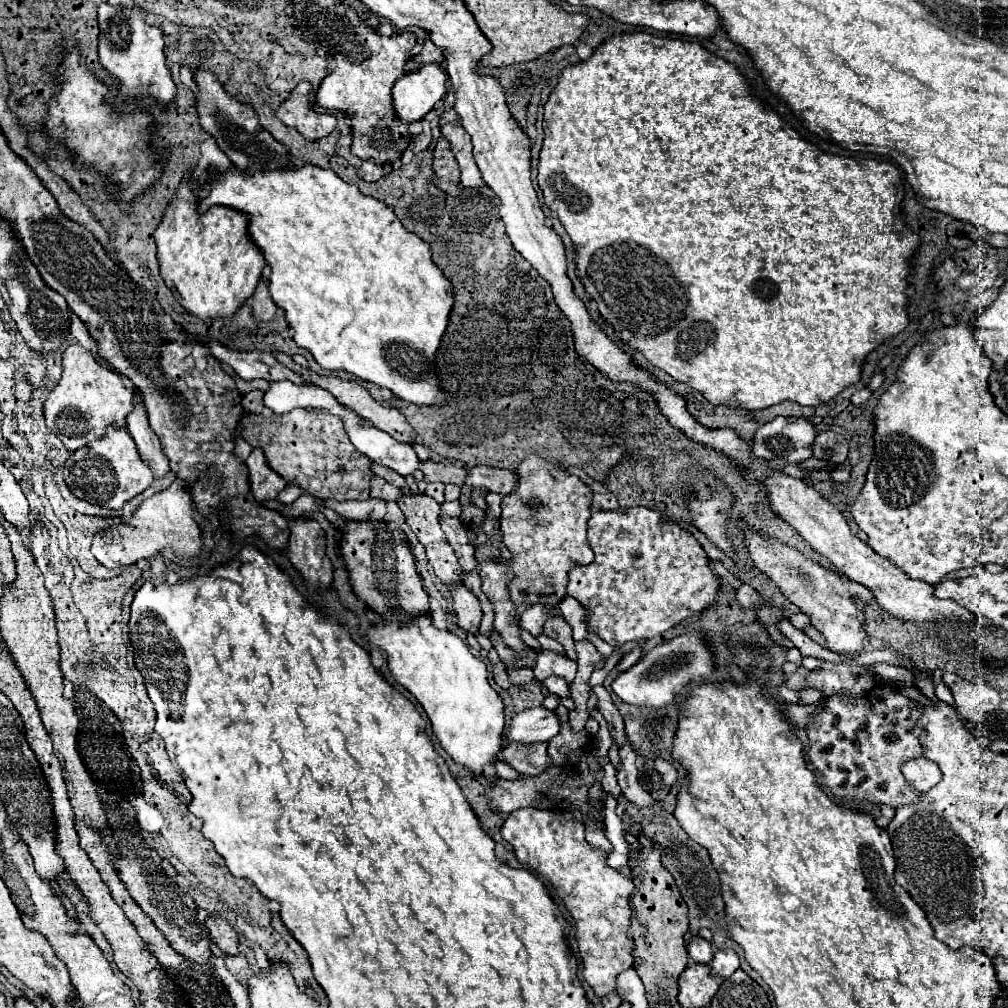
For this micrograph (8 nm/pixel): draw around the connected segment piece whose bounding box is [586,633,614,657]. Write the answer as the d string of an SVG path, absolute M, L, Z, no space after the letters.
M594 633L588 634L586 638L594 644L598 652L603 656L609 657L613 653L614 648L607 642L604 642L602 639L598 638L598 636Z

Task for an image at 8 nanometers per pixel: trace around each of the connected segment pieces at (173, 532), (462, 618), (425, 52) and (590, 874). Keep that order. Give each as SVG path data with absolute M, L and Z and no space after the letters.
M174 480L170 488L164 492L148 498L138 506L132 516L130 524L118 524L110 530L98 532L92 542L94 558L106 568L120 568L136 564L142 558L154 558L156 554L164 552L166 548L172 550L182 560L192 560L202 552L200 542L200 528L192 518L192 496L188 486L182 484L184 480Z
M464 586L460 592L452 592L454 610L458 618L458 626L470 634L478 634L478 626L482 620L482 608L478 598Z
M430 40L424 42L424 48L418 56L414 56L414 62L418 66L426 66L426 64L442 64L444 62L444 56L440 52L440 48L434 48L434 44Z
M520 808L512 812L506 822L502 824L502 838L512 844L514 856L522 866L528 866L536 874L544 876L572 914L576 922L576 940L580 946L582 956L582 976L592 986L596 996L606 996L608 992L616 990L616 978L620 972L634 966L634 944L628 938L628 926L630 926L630 896L634 892L634 882L626 876L622 876L618 870L610 868L606 864L606 854L600 848L592 848L584 838L584 824L580 820L574 820L572 812L560 810L560 808Z

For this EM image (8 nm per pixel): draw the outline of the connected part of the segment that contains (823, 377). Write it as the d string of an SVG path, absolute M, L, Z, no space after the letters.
M632 32L632 34L622 34L622 36L612 36L610 40L602 42L594 54L578 62L574 66L566 66L558 78L556 88L550 92L548 102L544 104L544 146L540 150L540 164L538 164L538 186L544 194L544 204L558 214L558 220L566 228L568 236L572 238L574 250L576 250L576 268L578 276L590 294L590 298L598 304L598 312L610 326L620 332L620 338L626 346L632 350L638 350L646 356L648 362L652 362L656 368L664 370L670 374L674 380L688 384L690 388L698 390L704 398L708 398L712 404L724 404L730 408L744 408L744 410L758 410L758 408L768 408L774 404L780 404L784 400L798 402L802 406L818 406L828 400L832 400L838 392L842 392L846 386L856 384L860 380L860 366L866 358L868 352L878 348L886 338L902 332L908 326L908 314L906 314L906 276L908 276L908 266L914 250L920 244L920 238L904 226L900 220L900 202L904 198L903 174L900 169L891 161L878 161L876 159L846 158L846 156L832 156L822 150L818 150L814 144L806 142L798 132L794 132L776 112L764 110L764 104L756 100L750 94L748 80L736 70L734 64L710 54L704 46L698 42L686 42L678 38L660 38L648 32Z

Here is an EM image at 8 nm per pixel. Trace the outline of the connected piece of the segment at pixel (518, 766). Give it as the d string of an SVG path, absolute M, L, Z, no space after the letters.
M510 744L502 750L502 760L520 774L538 774L548 766L546 744Z

